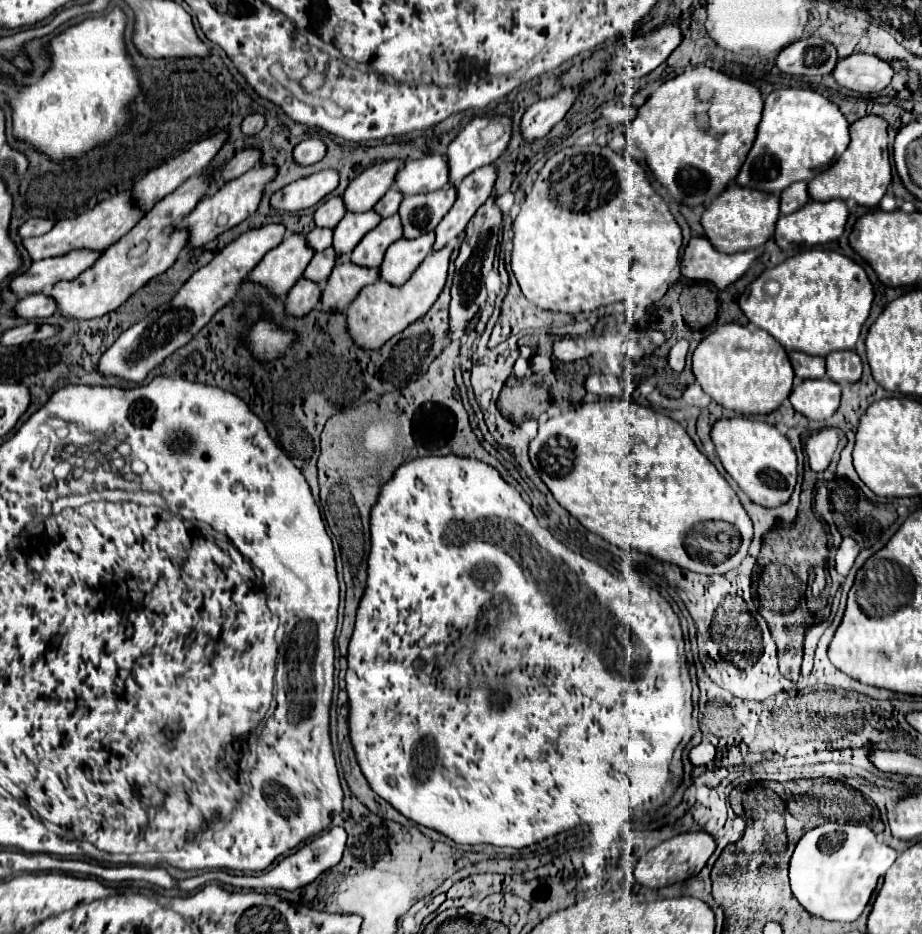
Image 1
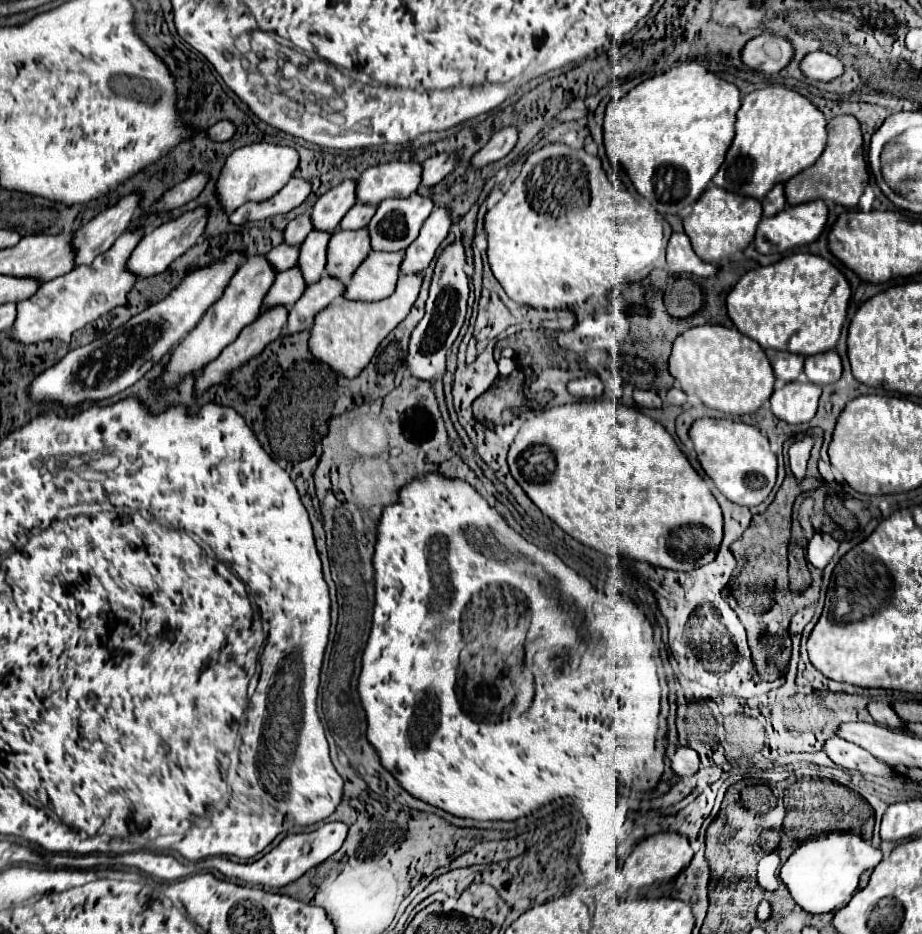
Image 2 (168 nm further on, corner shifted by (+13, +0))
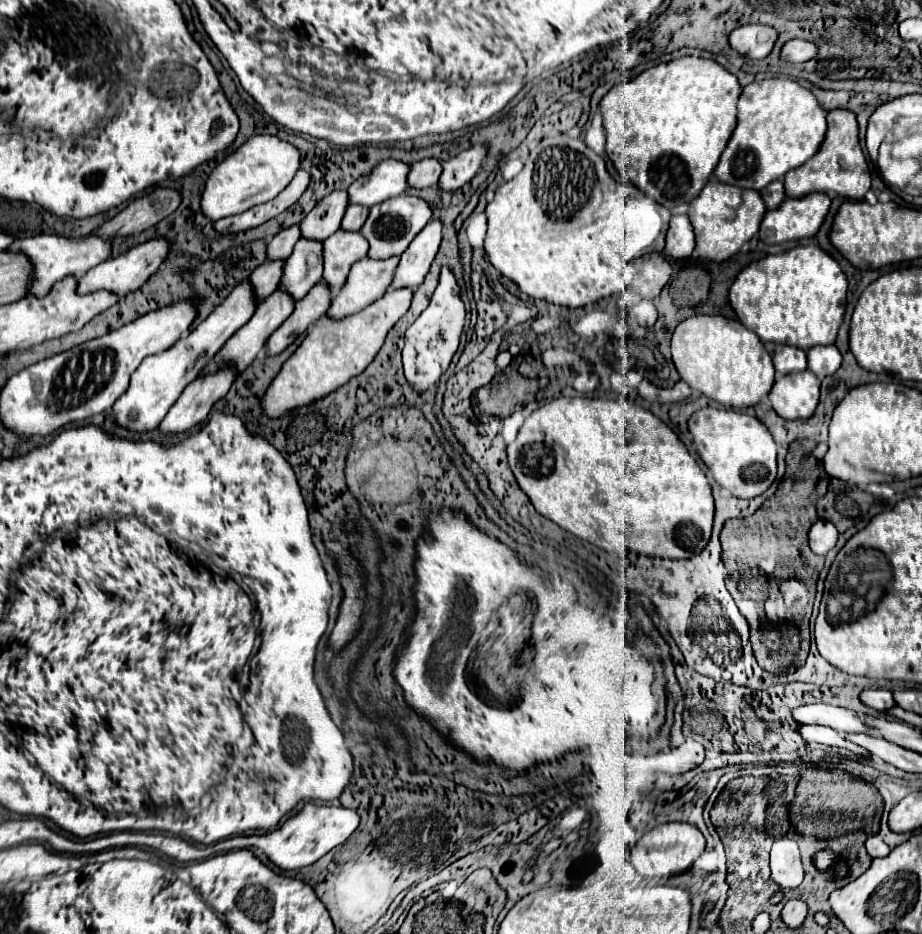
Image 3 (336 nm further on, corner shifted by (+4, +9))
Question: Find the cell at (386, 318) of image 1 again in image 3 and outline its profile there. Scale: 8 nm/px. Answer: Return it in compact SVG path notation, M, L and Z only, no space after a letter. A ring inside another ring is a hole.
M394 289L386 291L380 299L364 307L360 313L354 313L342 321L322 317L314 325L314 329L306 335L306 339L300 343L300 347L292 353L292 357L282 365L280 373L268 387L268 393L264 393L260 401L262 413L268 419L280 419L288 415L292 409L306 407L330 395L332 391L348 383L352 377L360 375L380 351L386 333L408 311L410 301L412 301L410 289Z

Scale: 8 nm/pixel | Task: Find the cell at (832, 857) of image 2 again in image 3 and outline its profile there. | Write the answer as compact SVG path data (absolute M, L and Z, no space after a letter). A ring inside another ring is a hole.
M872 835L865 841L867 853L872 858L885 857L891 851L890 847L878 835Z

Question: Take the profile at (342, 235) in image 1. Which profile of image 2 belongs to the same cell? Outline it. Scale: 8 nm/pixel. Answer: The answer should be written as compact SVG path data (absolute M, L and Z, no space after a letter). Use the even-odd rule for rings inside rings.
M313 230L305 242L301 244L301 256L299 256L299 268L305 276L307 284L317 282L327 266L327 242L331 234L323 230Z

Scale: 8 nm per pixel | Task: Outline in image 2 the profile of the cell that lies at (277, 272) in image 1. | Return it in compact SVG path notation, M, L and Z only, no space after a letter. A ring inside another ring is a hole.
M263 254L249 256L245 260L245 264L229 280L229 284L227 284L225 292L221 294L221 298L205 312L205 316L191 330L191 334L175 346L175 350L171 354L171 362L167 364L165 374L161 376L161 382L155 384L155 388L175 386L183 376L187 376L193 370L203 368L209 362L213 362L221 354L221 350L225 346L235 342L239 332L245 326L249 326L251 322L255 322L255 318L259 318L261 306L263 306L263 298L267 296L271 284L275 282L275 276L277 274L275 274L275 270L271 270L271 262L267 262L267 258Z

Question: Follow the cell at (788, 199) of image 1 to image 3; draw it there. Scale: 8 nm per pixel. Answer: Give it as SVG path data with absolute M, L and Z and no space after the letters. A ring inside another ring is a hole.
M772 181L772 185L766 185L762 191L760 191L764 203L766 203L766 209L776 209L782 201L784 201L784 181Z

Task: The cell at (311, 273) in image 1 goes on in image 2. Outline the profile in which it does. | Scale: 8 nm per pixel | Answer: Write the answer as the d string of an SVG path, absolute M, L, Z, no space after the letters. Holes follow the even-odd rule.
M293 266L291 270L285 270L283 274L277 274L265 302L263 302L263 310L267 310L267 306L275 306L275 304L285 304L285 306L293 306L305 292L307 282L303 282L303 276L299 276L299 270Z

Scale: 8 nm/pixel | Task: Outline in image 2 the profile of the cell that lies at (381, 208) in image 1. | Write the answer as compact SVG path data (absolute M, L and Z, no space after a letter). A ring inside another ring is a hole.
M357 202L349 212L347 216L341 220L339 228L341 230L359 230L363 226L367 226L367 222L371 220L371 216L375 214L377 206L367 206L367 204L361 204Z

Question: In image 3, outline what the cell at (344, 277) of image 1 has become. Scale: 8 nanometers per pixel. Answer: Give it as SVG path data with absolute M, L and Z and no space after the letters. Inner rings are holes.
M318 283L308 291L308 295L294 307L292 315L276 329L266 343L266 355L274 357L276 353L282 353L288 345L294 343L294 339L304 333L314 321L318 321L330 307L330 291L324 283Z

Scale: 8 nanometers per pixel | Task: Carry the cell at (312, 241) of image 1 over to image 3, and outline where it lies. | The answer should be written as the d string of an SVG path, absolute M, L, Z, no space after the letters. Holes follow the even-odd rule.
M264 261L248 281L252 281L252 289L256 289L256 295L260 301L270 297L278 289L278 281L282 277L282 261Z

